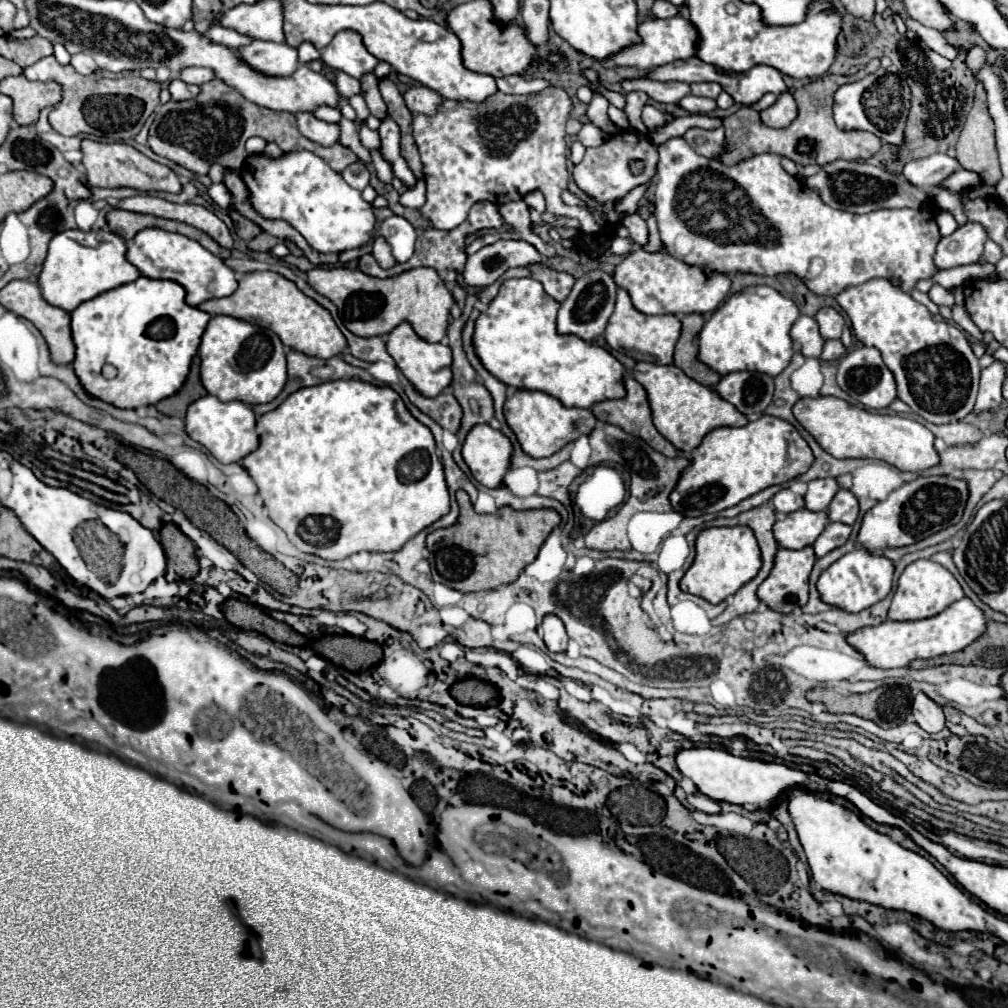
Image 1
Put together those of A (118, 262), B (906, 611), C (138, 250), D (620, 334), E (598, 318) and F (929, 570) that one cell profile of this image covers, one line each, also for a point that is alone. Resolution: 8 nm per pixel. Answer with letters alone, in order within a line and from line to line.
A
B F
C
D
E

